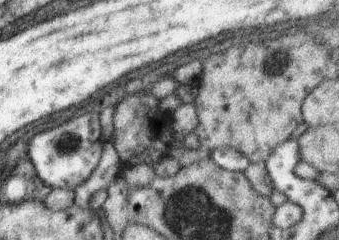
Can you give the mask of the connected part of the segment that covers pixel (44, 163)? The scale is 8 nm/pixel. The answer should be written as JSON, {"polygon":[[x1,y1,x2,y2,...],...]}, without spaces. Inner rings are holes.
{"polygon":[[99,111,87,113,81,117,64,122,55,128,37,133,28,146,28,156,38,173,38,176,52,188,73,190,85,183,99,159,104,142,101,141]]}

